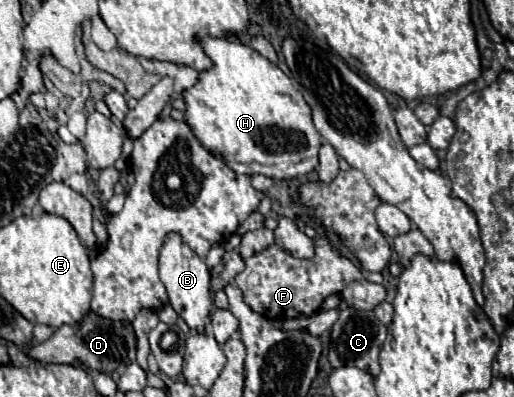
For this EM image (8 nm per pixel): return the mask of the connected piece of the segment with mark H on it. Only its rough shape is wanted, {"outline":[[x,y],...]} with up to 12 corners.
{"outline":[[210,35],[186,123],[236,173],[294,179],[322,137],[290,77]]}

